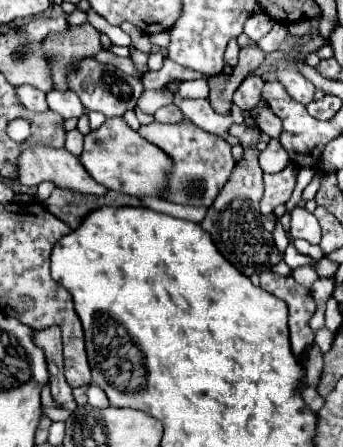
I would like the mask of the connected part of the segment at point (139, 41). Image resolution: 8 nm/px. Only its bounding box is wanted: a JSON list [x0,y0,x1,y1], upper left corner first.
[119,23,151,53]

